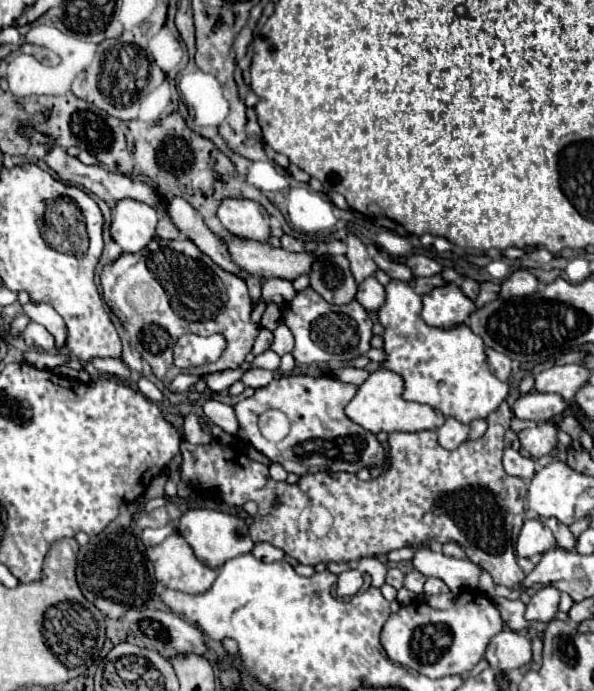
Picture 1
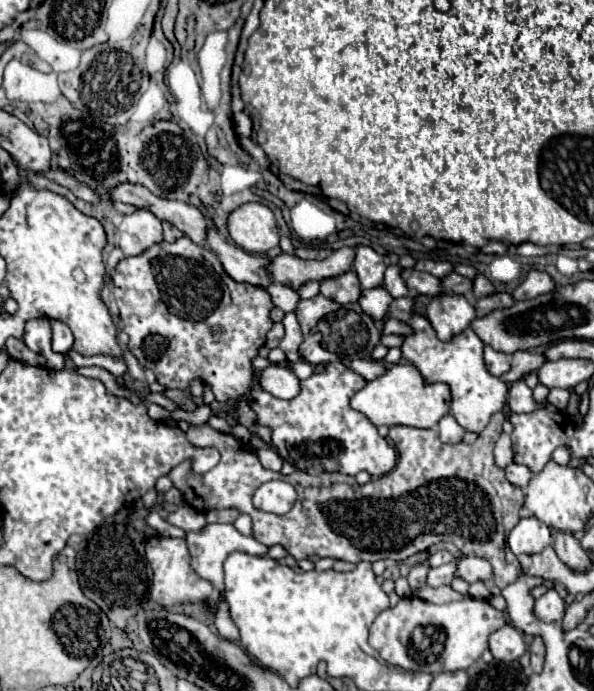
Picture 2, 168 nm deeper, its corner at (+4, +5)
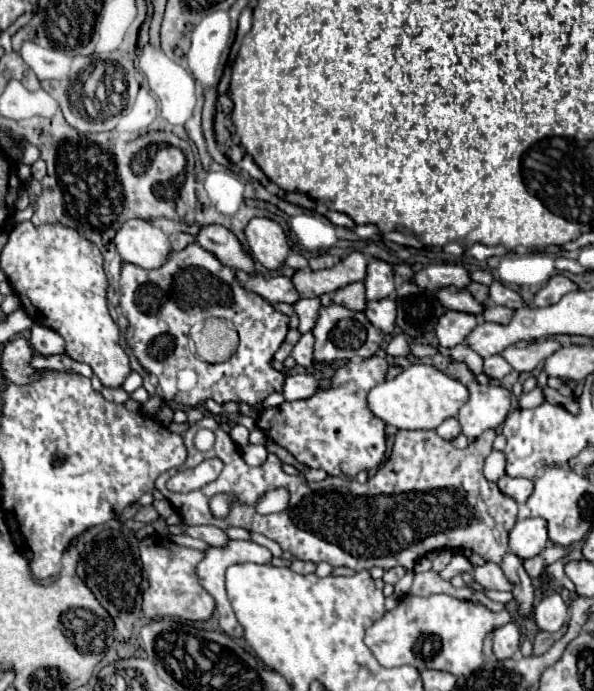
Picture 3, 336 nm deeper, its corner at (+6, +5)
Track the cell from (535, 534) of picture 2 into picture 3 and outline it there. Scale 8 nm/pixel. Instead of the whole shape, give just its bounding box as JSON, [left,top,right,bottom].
[510,518,548,560]

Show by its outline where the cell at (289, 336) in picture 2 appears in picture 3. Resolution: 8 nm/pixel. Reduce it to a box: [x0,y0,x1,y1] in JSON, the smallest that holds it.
[292,332,314,368]

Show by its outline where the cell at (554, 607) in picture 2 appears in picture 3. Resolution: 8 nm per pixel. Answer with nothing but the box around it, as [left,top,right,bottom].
[534,594,568,632]

